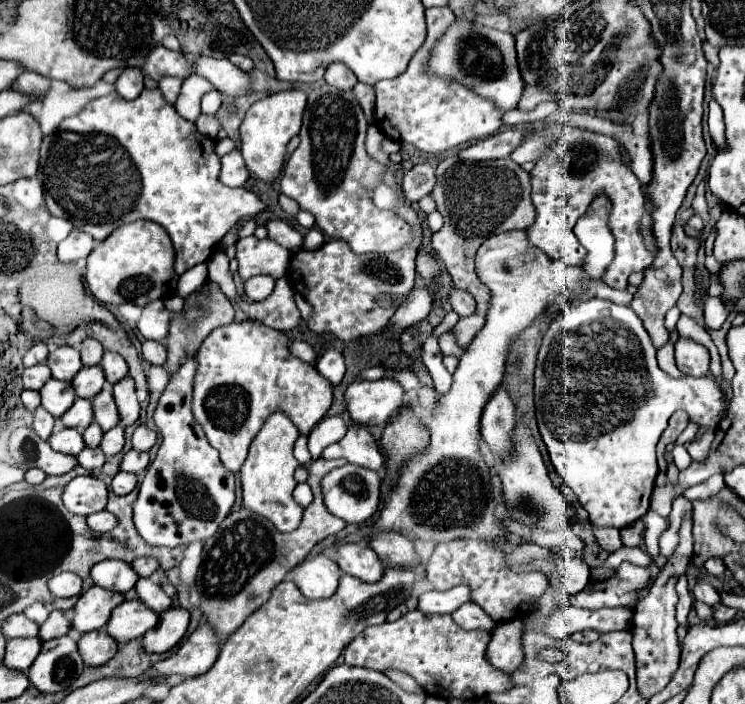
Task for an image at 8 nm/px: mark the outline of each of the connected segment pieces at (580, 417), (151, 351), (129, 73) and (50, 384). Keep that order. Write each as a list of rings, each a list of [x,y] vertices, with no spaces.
[[[585,299],[585,301],[579,301],[577,305],[571,305],[571,307],[567,307],[561,315],[557,315],[555,319],[553,319],[553,323],[549,325],[549,329],[547,329],[547,333],[543,335],[543,345],[541,345],[541,349],[539,349],[539,355],[537,355],[537,369],[535,369],[535,405],[537,405],[537,423],[539,423],[539,431],[541,431],[541,437],[543,437],[543,441],[545,441],[545,445],[547,445],[547,449],[549,449],[549,455],[551,455],[551,461],[553,461],[553,465],[555,465],[555,469],[557,469],[557,473],[563,477],[563,481],[571,487],[571,491],[579,497],[579,503],[587,509],[587,513],[589,513],[589,519],[591,519],[591,523],[595,525],[595,527],[615,527],[615,529],[623,529],[623,527],[629,527],[629,523],[633,523],[633,521],[637,521],[637,519],[641,519],[645,513],[647,513],[647,509],[649,509],[649,497],[651,497],[651,491],[653,491],[653,481],[655,481],[655,475],[657,475],[657,461],[655,461],[655,445],[657,445],[657,441],[659,441],[659,437],[661,437],[661,433],[667,429],[667,421],[669,421],[669,417],[675,413],[675,411],[679,411],[679,409],[687,409],[687,415],[689,415],[689,421],[693,421],[695,425],[699,425],[699,429],[705,433],[705,431],[709,431],[709,429],[715,429],[717,425],[719,425],[719,421],[721,419],[725,419],[727,417],[727,411],[729,411],[729,401],[727,401],[727,397],[725,397],[725,393],[721,391],[721,387],[719,387],[719,381],[713,377],[713,375],[705,375],[705,377],[691,377],[691,375],[681,375],[679,379],[677,377],[671,377],[671,375],[667,375],[665,371],[661,371],[659,369],[659,365],[657,365],[657,359],[655,359],[655,347],[653,347],[653,343],[651,343],[651,337],[649,337],[649,333],[647,333],[647,329],[643,327],[643,321],[641,319],[637,319],[637,315],[635,315],[635,311],[631,311],[631,307],[625,307],[625,305],[617,305],[617,303],[613,303],[613,301],[609,301],[609,299]]]
[[[145,341],[141,351],[143,351],[143,357],[153,365],[163,365],[167,361],[167,349],[157,341]]]
[[[135,67],[123,69],[121,77],[115,83],[115,91],[127,101],[135,99],[143,91],[143,73],[141,73],[141,69],[135,69]]]
[[[51,379],[43,385],[41,393],[41,405],[53,415],[53,417],[61,417],[75,401],[75,389],[71,387],[71,383],[67,381],[57,381]]]

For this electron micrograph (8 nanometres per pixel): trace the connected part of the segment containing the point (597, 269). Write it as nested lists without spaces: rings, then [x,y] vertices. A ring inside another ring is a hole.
[[[597,195],[589,211],[575,225],[575,235],[587,251],[581,271],[595,281],[603,277],[609,263],[615,259],[615,235],[609,227],[609,215],[611,199],[607,195]]]

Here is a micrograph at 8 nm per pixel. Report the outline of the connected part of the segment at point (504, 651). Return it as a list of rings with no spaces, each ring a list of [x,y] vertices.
[[[521,619],[511,621],[511,623],[501,623],[499,631],[493,631],[491,643],[487,647],[487,661],[495,669],[507,675],[517,671],[519,665],[523,663],[521,635],[523,635]]]

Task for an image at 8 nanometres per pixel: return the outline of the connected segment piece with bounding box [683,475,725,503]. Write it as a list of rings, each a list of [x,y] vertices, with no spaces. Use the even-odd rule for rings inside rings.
[[[713,475],[713,477],[707,479],[705,483],[693,485],[693,487],[689,487],[689,489],[685,489],[685,491],[683,491],[683,497],[689,499],[691,503],[693,503],[693,501],[705,501],[705,499],[717,495],[723,487],[725,487],[723,477],[721,477],[721,475]]]

